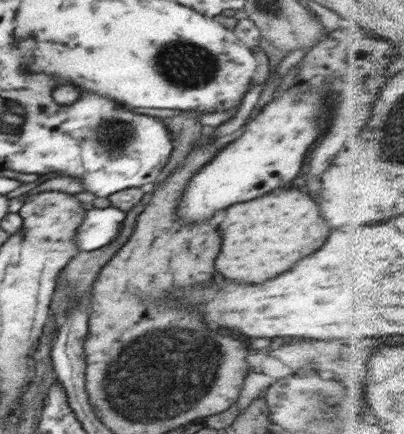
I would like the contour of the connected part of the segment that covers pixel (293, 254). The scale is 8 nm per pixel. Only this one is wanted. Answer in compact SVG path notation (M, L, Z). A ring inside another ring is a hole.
M283 190L279 194L267 194L267 196L227 208L225 220L221 222L219 232L223 234L223 246L221 246L219 256L215 258L217 272L221 272L225 278L241 282L241 284L257 284L257 282L265 282L269 278L279 276L281 272L289 270L303 256L319 250L329 234L329 226L321 218L319 206L307 194L303 194L299 190Z

